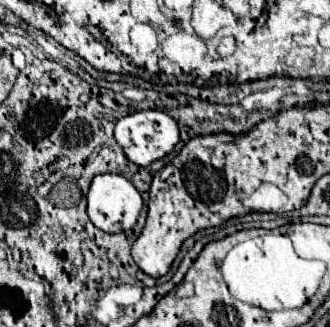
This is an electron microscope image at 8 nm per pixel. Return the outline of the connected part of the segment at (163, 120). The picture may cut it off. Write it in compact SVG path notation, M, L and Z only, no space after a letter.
M147 109L147 111L135 111L127 117L121 117L115 125L115 139L123 147L127 159L131 163L145 167L173 151L173 147L179 143L179 129L177 129L175 119L169 117L167 113Z

